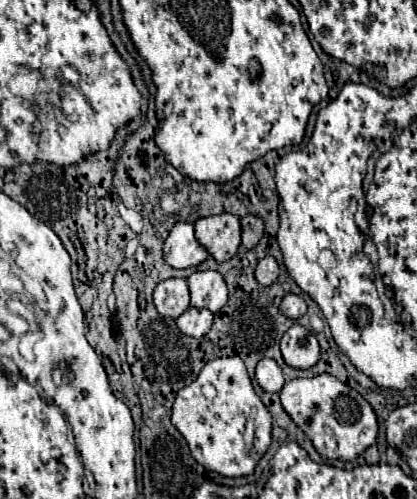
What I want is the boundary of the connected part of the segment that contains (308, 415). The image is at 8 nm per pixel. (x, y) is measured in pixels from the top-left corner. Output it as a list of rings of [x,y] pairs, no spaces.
[[[329,373],[287,381],[279,395],[289,417],[307,433],[317,453],[327,459],[351,461],[377,439],[377,415],[369,401]]]

